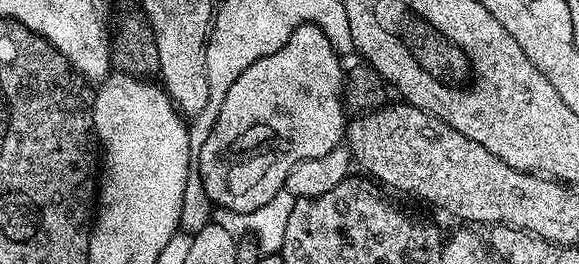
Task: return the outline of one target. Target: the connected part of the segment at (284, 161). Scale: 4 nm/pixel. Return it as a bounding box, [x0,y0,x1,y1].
[197,24,349,212]

